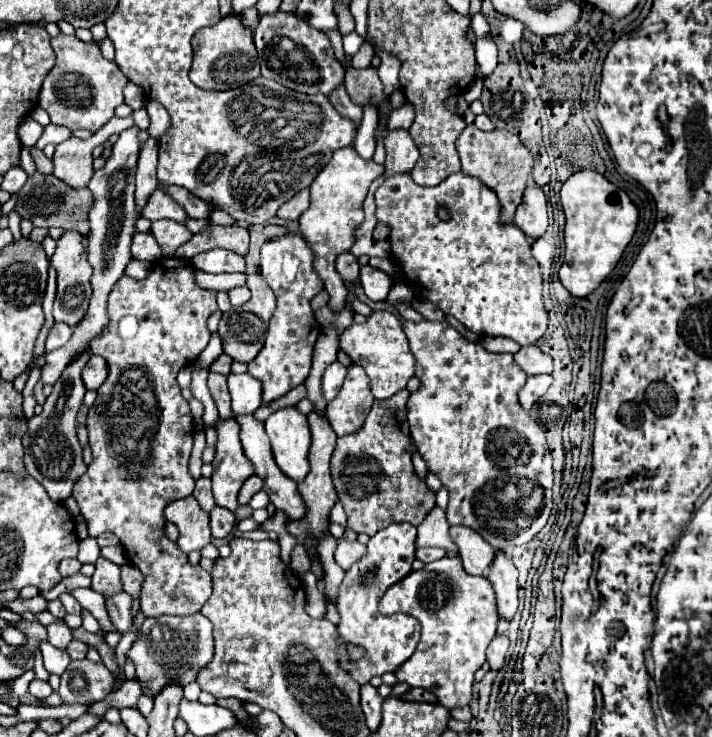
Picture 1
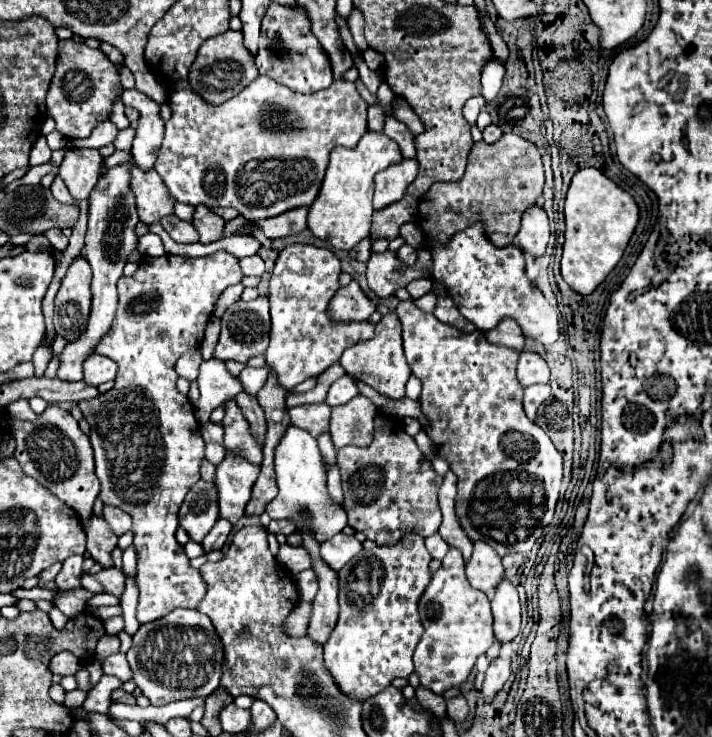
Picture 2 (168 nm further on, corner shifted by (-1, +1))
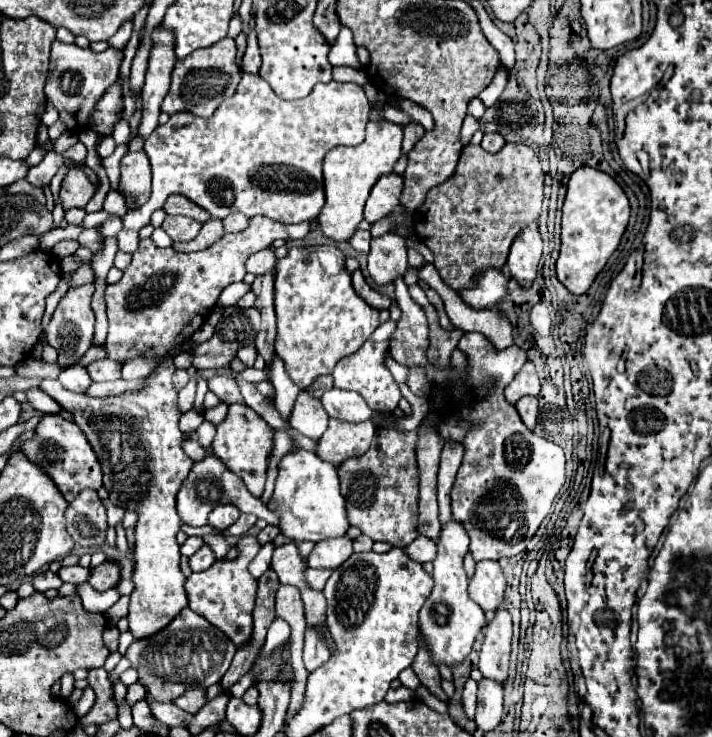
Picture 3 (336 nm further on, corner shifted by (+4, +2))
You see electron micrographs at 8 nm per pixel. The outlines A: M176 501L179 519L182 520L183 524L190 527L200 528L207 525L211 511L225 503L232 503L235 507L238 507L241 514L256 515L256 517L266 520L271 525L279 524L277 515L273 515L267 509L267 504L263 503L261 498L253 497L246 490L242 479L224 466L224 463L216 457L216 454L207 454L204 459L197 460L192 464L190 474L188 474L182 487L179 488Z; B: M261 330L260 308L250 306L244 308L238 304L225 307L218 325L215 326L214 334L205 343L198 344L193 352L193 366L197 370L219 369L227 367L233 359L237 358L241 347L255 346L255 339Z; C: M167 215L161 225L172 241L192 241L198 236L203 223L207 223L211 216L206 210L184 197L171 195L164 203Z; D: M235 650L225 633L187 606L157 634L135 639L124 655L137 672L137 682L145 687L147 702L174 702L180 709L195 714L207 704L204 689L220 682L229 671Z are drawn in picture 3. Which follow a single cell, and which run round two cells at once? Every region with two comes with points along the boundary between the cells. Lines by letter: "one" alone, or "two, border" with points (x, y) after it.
A: one
B: one
C: two, border (167, 214), (181, 213), (201, 224)
D: two, border (203, 689), (201, 687), (191, 687), (172, 701)

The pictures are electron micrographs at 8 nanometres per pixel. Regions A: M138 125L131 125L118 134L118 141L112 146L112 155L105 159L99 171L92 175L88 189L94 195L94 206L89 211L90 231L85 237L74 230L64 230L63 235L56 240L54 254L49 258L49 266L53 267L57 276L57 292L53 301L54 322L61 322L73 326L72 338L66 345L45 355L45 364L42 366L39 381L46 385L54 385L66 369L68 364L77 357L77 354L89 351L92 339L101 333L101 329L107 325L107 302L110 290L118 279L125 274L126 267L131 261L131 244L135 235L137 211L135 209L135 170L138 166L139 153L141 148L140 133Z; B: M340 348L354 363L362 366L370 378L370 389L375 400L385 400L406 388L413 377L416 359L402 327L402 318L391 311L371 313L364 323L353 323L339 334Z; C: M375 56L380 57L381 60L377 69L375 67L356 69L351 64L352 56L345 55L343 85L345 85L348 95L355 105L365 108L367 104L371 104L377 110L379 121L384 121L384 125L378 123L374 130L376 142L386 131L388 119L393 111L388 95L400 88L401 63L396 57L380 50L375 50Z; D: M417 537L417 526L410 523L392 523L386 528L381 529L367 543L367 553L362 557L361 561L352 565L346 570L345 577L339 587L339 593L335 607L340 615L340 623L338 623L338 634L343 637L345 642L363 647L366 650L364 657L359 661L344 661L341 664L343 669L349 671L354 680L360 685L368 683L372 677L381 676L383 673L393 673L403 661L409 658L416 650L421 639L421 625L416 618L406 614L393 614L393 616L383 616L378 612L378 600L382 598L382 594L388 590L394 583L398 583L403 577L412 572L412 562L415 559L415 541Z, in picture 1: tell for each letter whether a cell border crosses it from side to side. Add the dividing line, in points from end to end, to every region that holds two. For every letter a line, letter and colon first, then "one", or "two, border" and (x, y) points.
A: two, border (87, 237), (86, 258), (92, 270), (92, 291), (86, 314), (73, 326)
B: one
C: two, border (376, 69), (379, 79), (384, 86), (384, 92), (387, 95)
D: one

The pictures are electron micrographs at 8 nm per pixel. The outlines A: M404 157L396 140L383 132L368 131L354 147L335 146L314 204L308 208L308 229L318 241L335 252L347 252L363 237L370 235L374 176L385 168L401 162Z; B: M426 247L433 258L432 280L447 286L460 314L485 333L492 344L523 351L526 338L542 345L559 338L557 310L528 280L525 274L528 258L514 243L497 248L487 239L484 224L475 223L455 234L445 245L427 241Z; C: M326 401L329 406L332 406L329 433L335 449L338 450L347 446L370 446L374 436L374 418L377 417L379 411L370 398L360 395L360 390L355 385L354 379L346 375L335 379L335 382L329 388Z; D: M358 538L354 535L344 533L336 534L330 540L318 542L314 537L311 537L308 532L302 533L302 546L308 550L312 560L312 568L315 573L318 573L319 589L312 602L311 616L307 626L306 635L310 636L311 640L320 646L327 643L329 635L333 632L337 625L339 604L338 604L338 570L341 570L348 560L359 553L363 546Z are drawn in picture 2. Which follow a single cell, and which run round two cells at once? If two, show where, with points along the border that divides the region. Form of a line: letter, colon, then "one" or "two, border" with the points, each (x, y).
A: one
B: two, border (486, 333), (505, 316), (509, 316), (516, 322), (526, 337)
C: two, border (359, 395), (345, 403), (332, 407)
D: two, border (320, 543), (319, 555), (322, 561), (337, 571)

